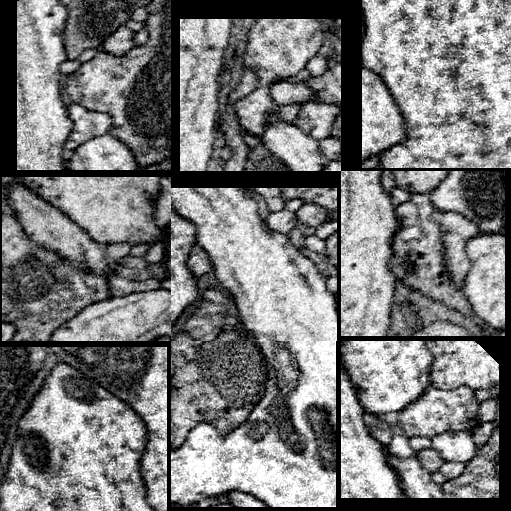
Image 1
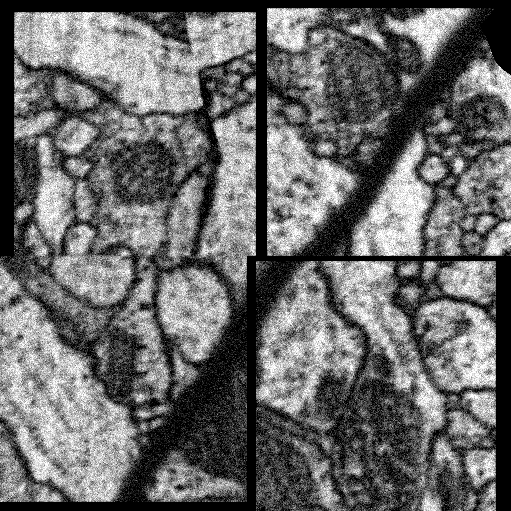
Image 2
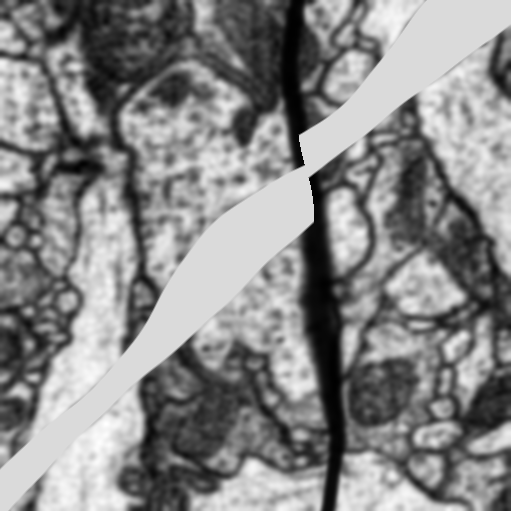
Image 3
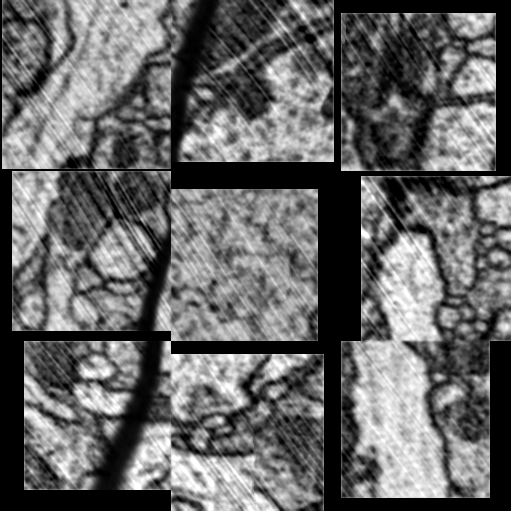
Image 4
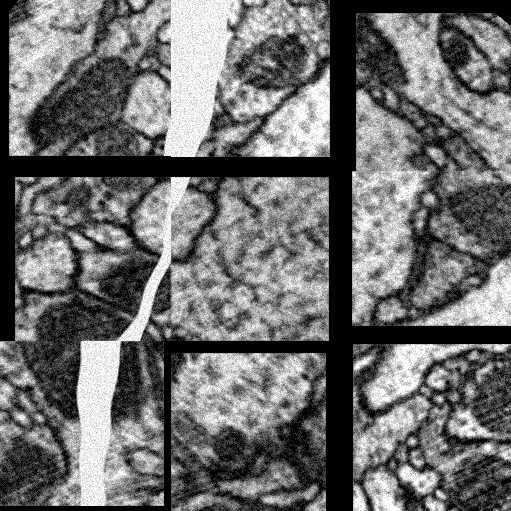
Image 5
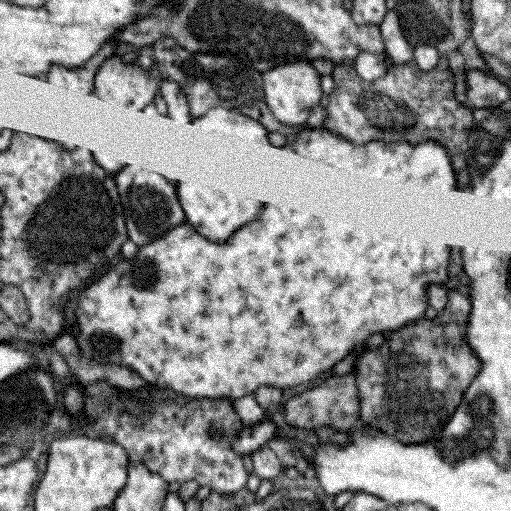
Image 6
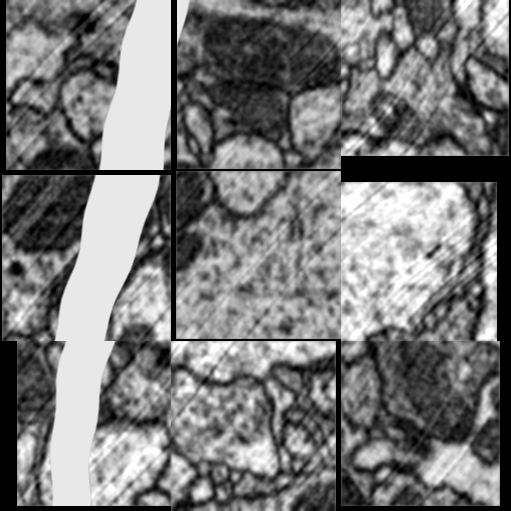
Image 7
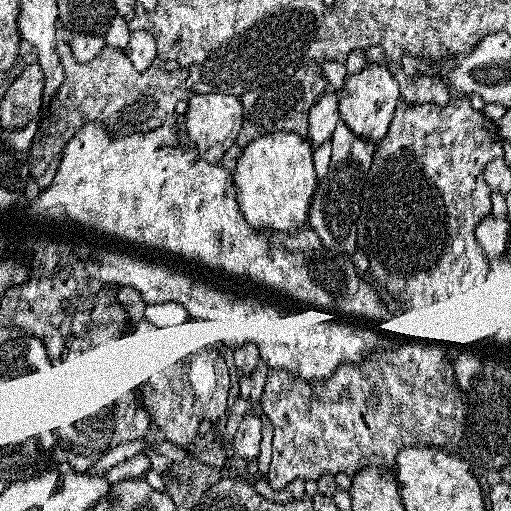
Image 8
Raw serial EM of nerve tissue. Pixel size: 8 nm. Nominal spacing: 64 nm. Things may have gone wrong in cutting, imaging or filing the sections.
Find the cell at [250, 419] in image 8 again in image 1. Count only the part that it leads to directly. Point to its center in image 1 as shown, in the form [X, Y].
[282, 221]

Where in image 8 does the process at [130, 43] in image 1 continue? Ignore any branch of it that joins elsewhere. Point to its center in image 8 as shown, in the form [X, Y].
[498, 177]

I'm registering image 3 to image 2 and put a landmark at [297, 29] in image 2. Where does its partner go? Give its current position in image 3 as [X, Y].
[251, 478]

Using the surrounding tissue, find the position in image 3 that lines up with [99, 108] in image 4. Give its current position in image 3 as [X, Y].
[446, 130]

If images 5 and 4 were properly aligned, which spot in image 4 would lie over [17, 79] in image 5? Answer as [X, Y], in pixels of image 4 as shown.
[8, 163]

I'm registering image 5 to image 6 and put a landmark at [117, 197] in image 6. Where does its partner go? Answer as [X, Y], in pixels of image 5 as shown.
[102, 304]

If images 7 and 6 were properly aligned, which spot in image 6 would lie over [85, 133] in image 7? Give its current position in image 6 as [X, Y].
[107, 163]

